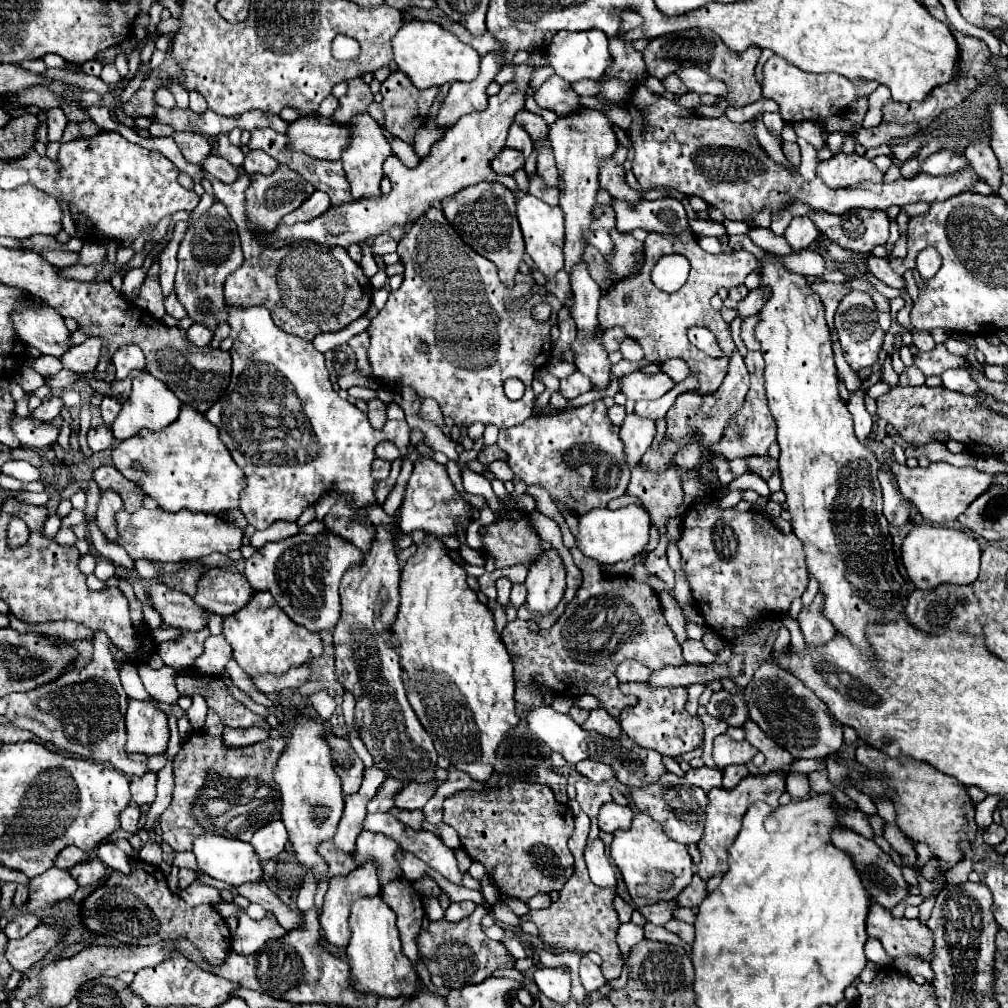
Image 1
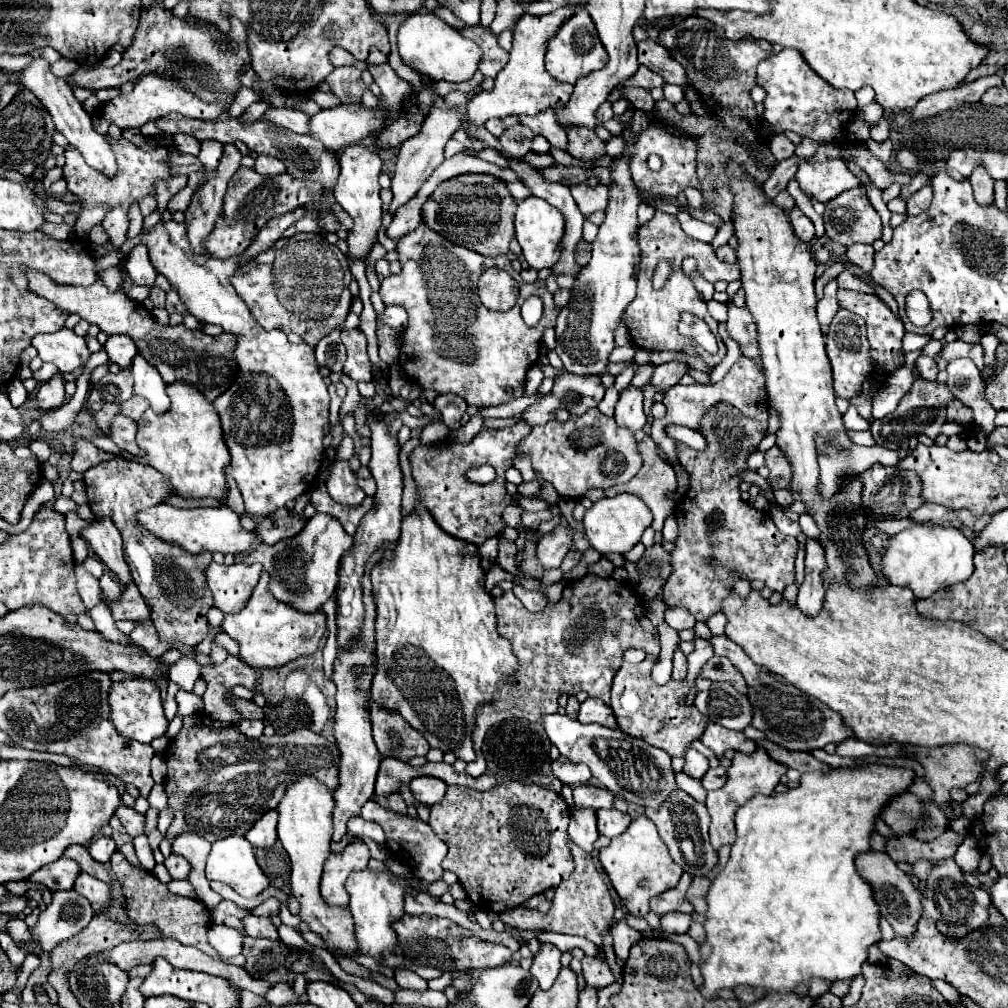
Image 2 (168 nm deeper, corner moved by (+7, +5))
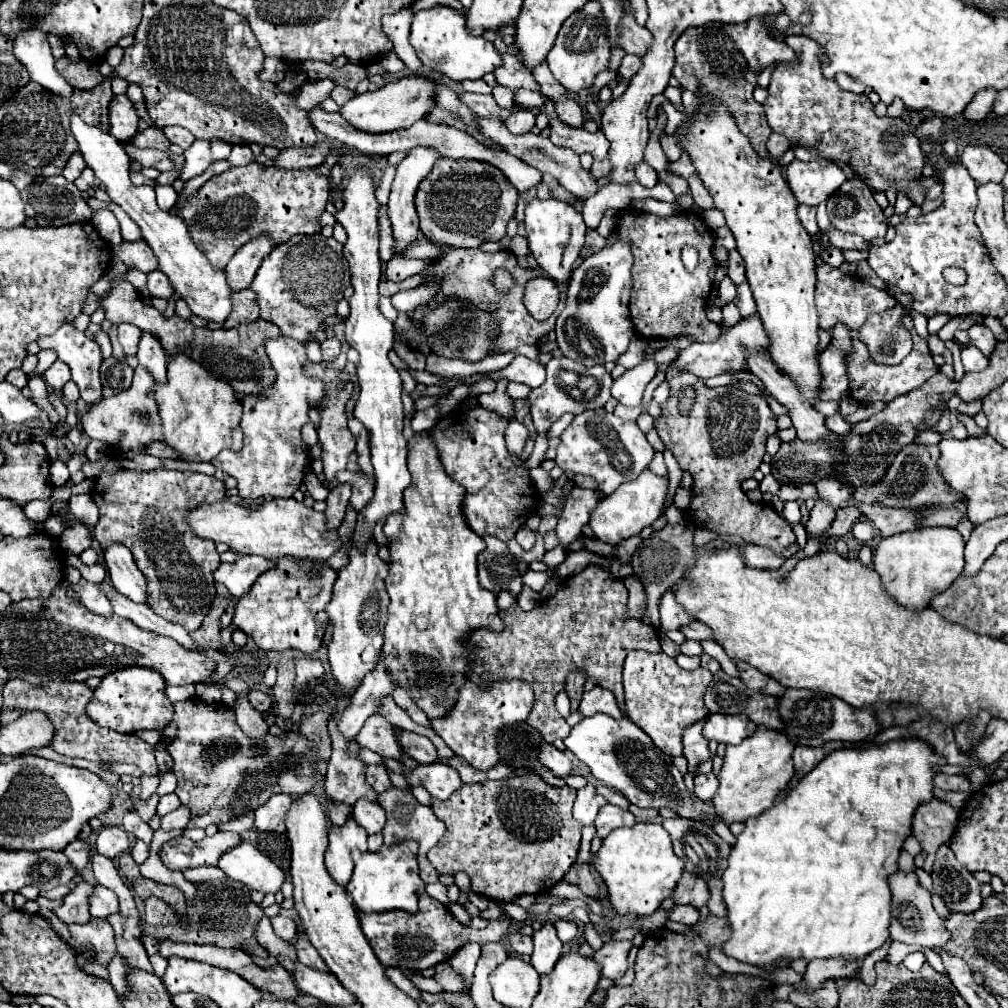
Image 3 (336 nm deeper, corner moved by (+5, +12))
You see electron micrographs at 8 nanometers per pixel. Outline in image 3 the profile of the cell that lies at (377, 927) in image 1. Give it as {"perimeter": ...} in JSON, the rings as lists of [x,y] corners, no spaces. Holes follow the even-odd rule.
{"perimeter":[[[401,841],[393,847],[381,847],[379,851],[361,853],[353,849],[355,871],[345,889],[351,893],[359,911],[365,913],[381,913],[391,909],[417,911],[417,899],[425,893],[425,883],[419,877],[417,869],[417,843]]]}

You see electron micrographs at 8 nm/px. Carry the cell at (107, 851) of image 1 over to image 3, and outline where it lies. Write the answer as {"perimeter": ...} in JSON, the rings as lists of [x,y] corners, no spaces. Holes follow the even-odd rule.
{"perimeter":[[[103,827],[95,841],[95,851],[115,859],[121,851],[129,851],[129,837],[121,827]]]}

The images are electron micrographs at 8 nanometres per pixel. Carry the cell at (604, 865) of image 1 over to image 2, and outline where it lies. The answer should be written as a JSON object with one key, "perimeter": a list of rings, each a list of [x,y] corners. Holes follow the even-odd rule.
{"perimeter":[[[571,808],[571,822],[569,822],[569,838],[587,854],[593,854],[593,842],[599,838],[595,826],[595,810],[585,808]]]}

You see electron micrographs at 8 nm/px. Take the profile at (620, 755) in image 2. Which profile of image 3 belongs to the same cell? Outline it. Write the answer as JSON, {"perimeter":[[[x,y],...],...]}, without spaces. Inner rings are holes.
{"perimeter":[[[601,713],[585,717],[571,729],[569,737],[563,743],[567,751],[571,751],[591,769],[595,779],[607,783],[607,787],[613,787],[641,809],[669,807],[679,817],[701,821],[705,825],[721,821],[721,815],[717,815],[713,803],[691,801],[691,793],[683,783],[683,775],[673,765],[673,757],[657,749],[655,743],[647,737],[647,733],[639,729],[629,717],[623,717],[621,721]]]}

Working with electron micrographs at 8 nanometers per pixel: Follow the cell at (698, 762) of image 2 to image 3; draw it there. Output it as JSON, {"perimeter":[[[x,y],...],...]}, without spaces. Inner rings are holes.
{"perimeter":[[[697,721],[689,727],[685,727],[683,731],[683,755],[689,761],[689,773],[697,771],[697,765],[711,759],[711,751],[709,751],[709,741],[701,735],[703,729],[703,721]]]}

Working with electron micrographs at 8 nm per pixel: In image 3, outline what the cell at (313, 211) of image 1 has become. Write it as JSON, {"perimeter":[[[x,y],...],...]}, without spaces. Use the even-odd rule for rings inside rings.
{"perimeter":[[[261,235],[261,237],[253,239],[251,243],[247,243],[245,247],[241,247],[233,255],[233,259],[229,261],[229,265],[225,267],[229,289],[231,291],[247,289],[249,283],[253,281],[257,269],[261,267],[263,257],[269,255],[271,249],[273,249],[273,243],[267,239],[267,235]]]}

